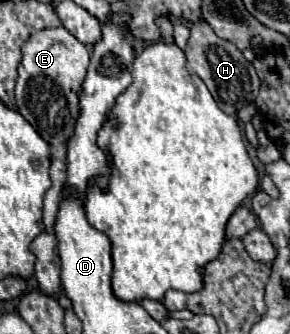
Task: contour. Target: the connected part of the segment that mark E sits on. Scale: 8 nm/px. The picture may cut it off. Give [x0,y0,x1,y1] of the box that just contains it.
[16,26,90,148]

